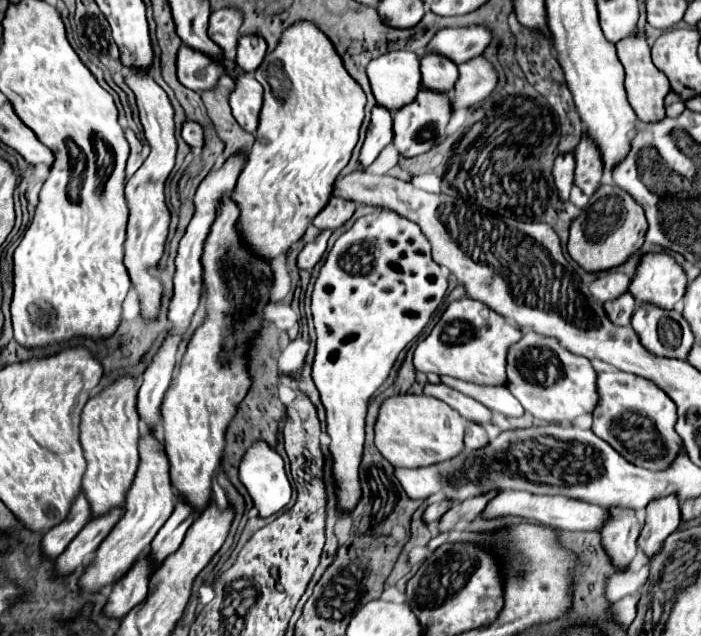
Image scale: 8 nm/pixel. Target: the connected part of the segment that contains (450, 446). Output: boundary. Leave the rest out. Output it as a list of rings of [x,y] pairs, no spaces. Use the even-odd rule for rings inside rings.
[[[394,395],[384,399],[374,431],[376,431],[376,447],[380,449],[380,453],[394,465],[394,467],[410,467],[410,469],[418,469],[418,467],[428,467],[428,465],[436,465],[442,461],[448,461],[456,455],[460,455],[464,451],[464,427],[466,421],[450,409],[450,405],[442,403],[440,399],[428,397],[428,395]]]

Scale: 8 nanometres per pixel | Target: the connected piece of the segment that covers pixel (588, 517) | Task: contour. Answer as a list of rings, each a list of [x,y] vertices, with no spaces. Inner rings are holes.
[[[504,491],[492,505],[486,509],[486,517],[500,517],[500,515],[516,515],[534,523],[544,523],[556,529],[566,529],[566,531],[600,531],[606,521],[610,519],[610,511],[592,505],[582,499],[570,499],[570,497],[560,497],[560,495],[532,495],[524,491]]]

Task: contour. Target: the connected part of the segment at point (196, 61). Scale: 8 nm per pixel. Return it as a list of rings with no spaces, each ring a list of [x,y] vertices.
[[[186,45],[180,47],[178,51],[178,79],[184,87],[192,91],[204,91],[216,85],[218,77],[224,73],[216,61],[212,61],[208,55],[194,51]]]

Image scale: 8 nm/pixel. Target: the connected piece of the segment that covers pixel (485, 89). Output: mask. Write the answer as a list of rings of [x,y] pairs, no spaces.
[[[484,57],[470,59],[458,67],[460,77],[452,91],[452,111],[466,107],[470,101],[484,101],[496,87],[496,71]]]

